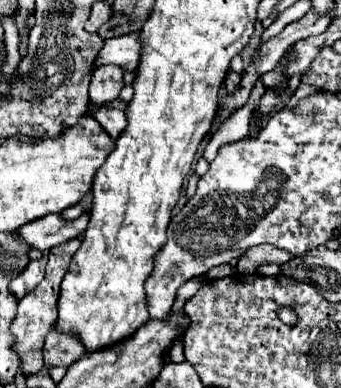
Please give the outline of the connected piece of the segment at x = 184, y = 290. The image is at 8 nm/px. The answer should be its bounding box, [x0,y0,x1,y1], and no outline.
[173,277,205,315]

